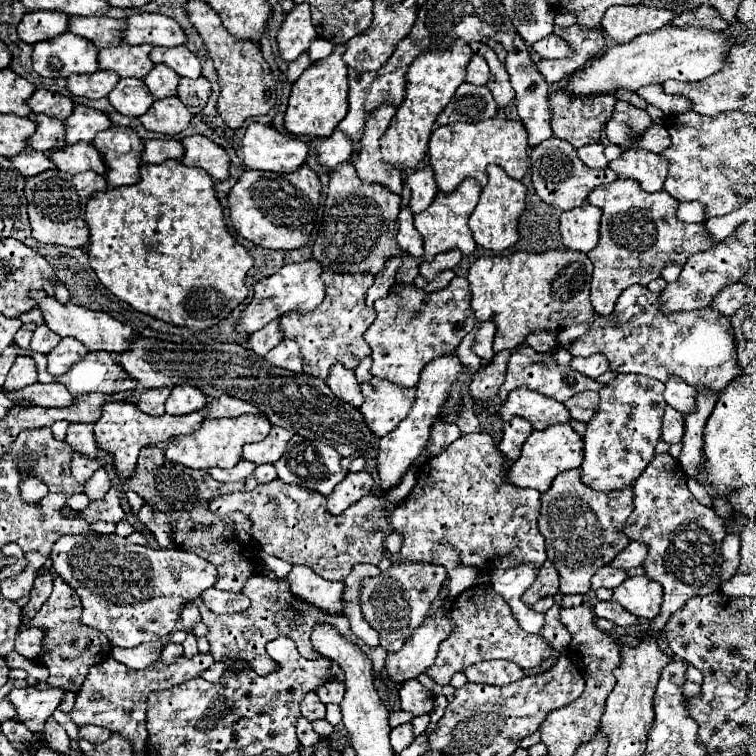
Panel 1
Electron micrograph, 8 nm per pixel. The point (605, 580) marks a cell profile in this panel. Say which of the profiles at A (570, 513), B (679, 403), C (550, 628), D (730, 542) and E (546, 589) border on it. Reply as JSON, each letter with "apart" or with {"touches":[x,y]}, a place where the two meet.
{"A":{"touches":[595,573]},"B":"apart","C":"apart","D":"apart","E":"apart"}

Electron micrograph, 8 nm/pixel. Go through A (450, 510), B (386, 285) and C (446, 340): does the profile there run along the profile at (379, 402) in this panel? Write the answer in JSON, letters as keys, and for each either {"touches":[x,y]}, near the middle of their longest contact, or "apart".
{"A":"apart","B":"apart","C":{"touches":[393,382]}}

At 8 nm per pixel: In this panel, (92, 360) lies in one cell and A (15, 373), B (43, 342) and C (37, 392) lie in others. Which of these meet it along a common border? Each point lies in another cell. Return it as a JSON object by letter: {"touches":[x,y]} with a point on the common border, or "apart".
{"A":{"touches":[36,367]},"B":{"touches":[39,352]},"C":{"touches":[59,383]}}

